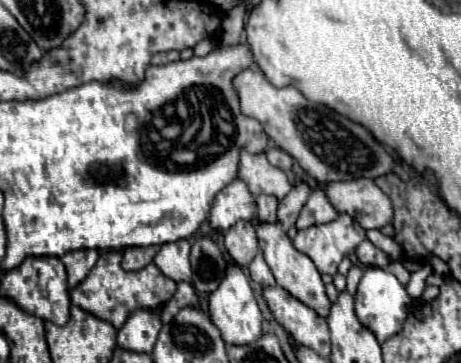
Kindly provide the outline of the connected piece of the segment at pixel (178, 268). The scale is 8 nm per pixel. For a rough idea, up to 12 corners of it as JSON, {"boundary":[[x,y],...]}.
{"boundary":[[190,242],[162,244],[154,264],[174,282],[190,282]]}

